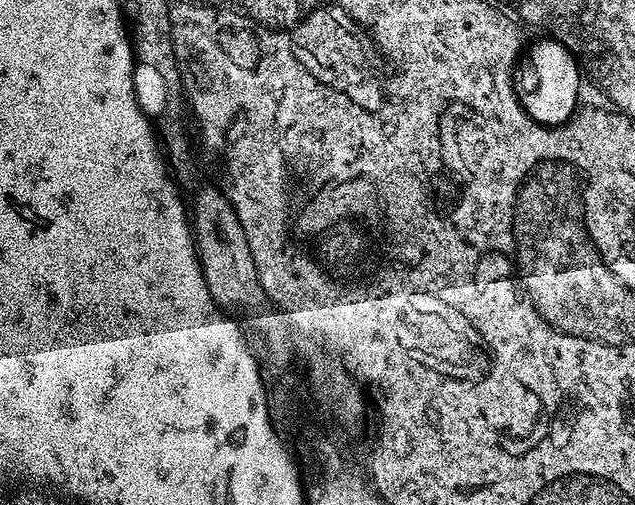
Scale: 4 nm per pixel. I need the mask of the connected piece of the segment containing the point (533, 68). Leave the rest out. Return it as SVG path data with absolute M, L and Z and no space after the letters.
M553 39L533 42L525 56L517 62L512 80L518 101L533 121L542 125L565 125L574 116L578 108L580 66L565 45Z

